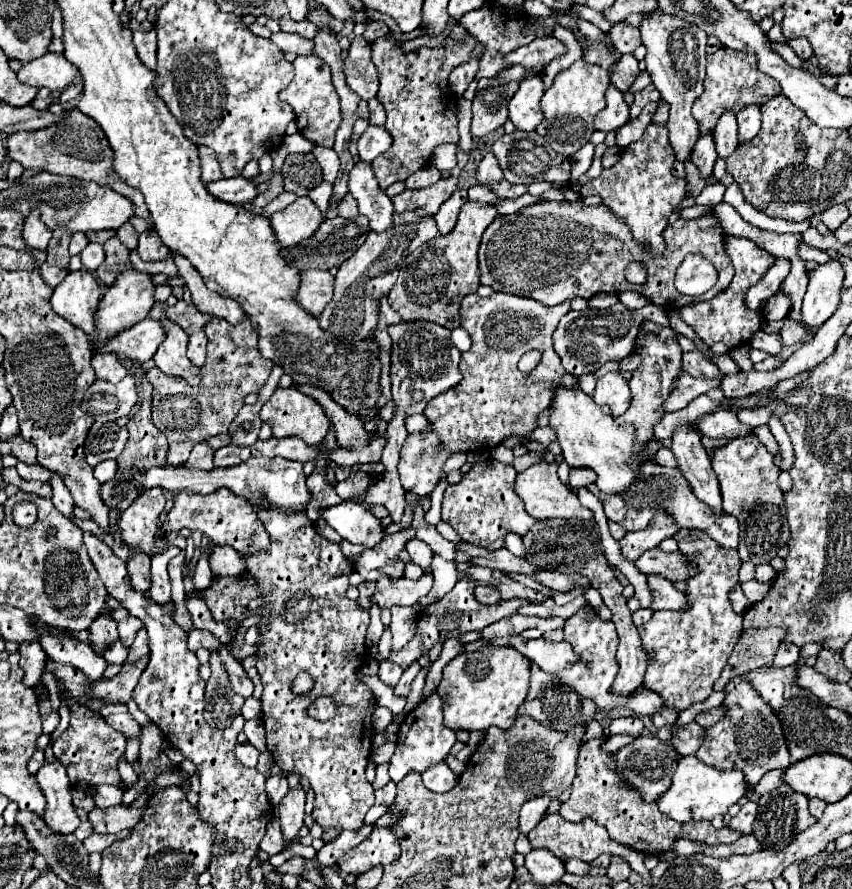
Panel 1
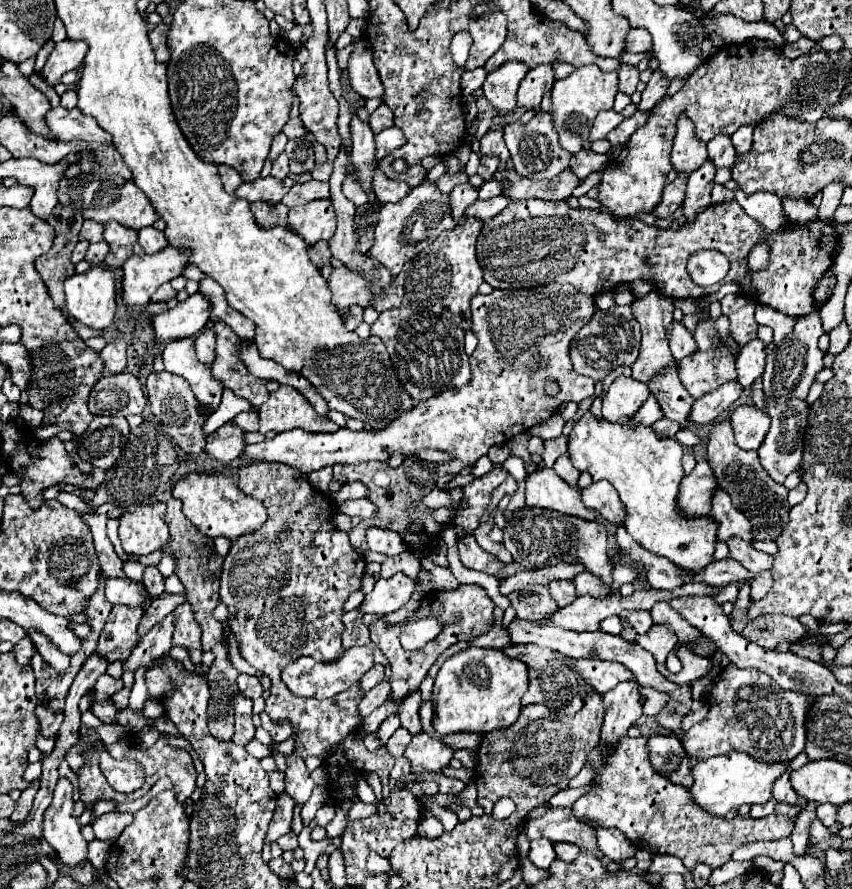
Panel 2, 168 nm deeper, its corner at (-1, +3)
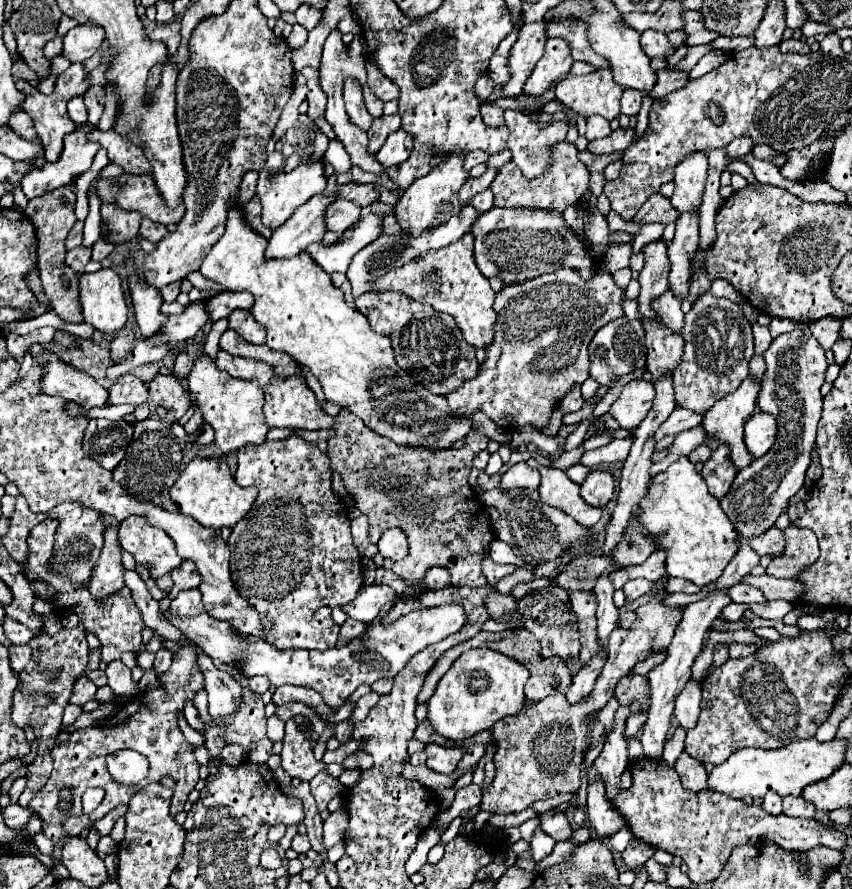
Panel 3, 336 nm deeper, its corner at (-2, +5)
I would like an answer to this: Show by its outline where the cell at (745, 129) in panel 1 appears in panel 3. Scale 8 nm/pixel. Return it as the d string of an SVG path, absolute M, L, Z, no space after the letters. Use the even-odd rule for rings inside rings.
M742 136L742 138L738 138L738 140L732 140L728 146L726 146L726 154L728 154L728 158L732 160L732 162L736 162L738 158L742 158L742 156L746 156L748 152L752 152L752 140L748 140L746 136Z

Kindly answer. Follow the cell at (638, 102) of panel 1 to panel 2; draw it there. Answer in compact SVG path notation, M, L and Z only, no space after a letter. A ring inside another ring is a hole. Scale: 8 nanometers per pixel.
M653 72L651 80L647 82L645 90L641 92L641 102L639 102L639 110L641 112L649 112L667 92L667 86L669 86L669 80L665 80L659 72Z

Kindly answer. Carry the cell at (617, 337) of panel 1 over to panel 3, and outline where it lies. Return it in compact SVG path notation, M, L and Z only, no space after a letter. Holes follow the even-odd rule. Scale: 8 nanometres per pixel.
M620 318L604 328L600 328L592 342L590 342L590 376L604 386L612 386L612 382L628 372L640 370L646 366L646 346L644 346L644 328L640 320L630 320L630 318Z

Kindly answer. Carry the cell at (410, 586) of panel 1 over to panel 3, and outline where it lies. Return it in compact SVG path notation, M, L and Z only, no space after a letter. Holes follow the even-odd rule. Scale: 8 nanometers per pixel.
M362 586L358 596L344 606L344 612L354 618L360 620L364 624L370 624L372 620L376 620L378 612L384 608L384 604L394 602L396 594L390 586Z

